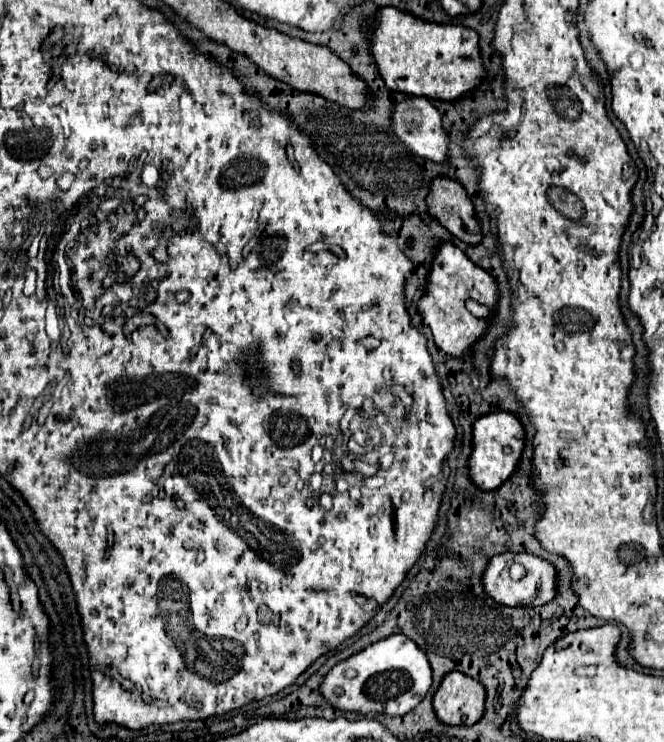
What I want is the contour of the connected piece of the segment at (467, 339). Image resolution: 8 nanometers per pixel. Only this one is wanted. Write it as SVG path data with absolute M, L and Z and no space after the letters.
M443 243L433 259L427 293L419 301L419 311L423 315L425 325L433 331L435 345L453 357L471 355L471 347L487 333L487 327L491 323L477 319L473 313L469 313L469 309L465 307L467 299L473 299L481 305L489 305L493 311L497 311L499 301L497 281L493 275L471 263L471 259L457 245Z

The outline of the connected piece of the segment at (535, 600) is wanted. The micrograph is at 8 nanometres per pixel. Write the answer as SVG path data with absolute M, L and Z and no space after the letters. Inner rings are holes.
M503 553L489 561L485 573L483 573L483 587L485 591L501 605L507 607L537 607L553 601L557 595L557 569L553 563L529 555L529 553ZM511 567L523 567L521 577L513 577Z

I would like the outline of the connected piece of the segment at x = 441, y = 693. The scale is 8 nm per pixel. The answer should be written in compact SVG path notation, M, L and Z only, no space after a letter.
M451 671L433 695L433 709L445 725L475 725L485 713L485 687L461 671Z

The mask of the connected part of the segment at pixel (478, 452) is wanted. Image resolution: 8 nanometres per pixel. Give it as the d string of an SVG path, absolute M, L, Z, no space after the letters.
M495 411L479 417L473 425L473 453L469 459L471 481L483 491L495 491L517 471L523 447L525 447L525 429L515 413Z

